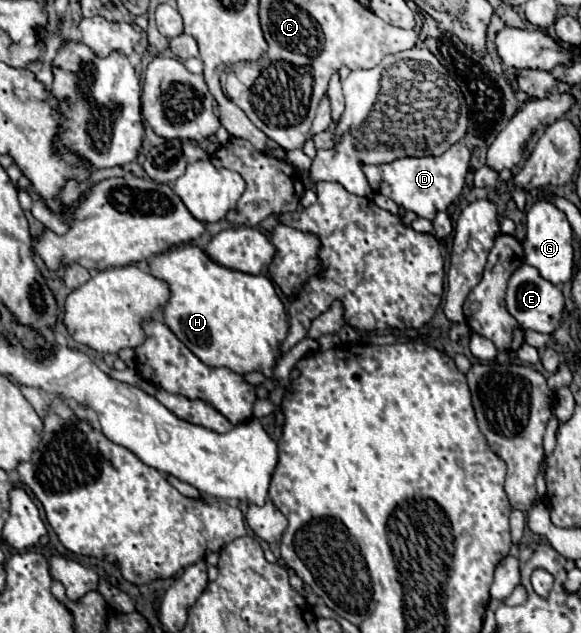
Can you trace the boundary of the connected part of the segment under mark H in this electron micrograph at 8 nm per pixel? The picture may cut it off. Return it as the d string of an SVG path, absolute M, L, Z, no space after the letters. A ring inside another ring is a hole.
M194 245L172 247L170 251L156 255L150 261L150 273L166 279L172 291L172 299L164 309L166 325L176 333L176 337L208 367L226 367L238 375L260 371L268 379L274 377L274 367L278 357L282 357L280 343L288 337L290 321L280 301L272 281L266 275L250 275L242 271L226 269L214 263L202 249Z

